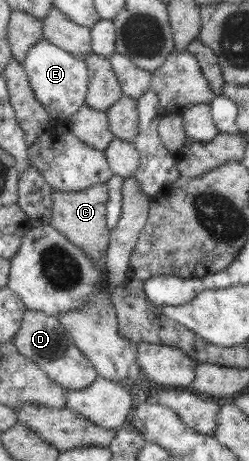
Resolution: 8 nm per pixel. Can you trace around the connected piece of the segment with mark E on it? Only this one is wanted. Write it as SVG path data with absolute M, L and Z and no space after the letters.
M43 37L29 49L22 65L26 70L35 98L49 112L50 118L66 119L86 104L89 76L86 61L83 59L77 59L64 48L49 43L49 40Z

